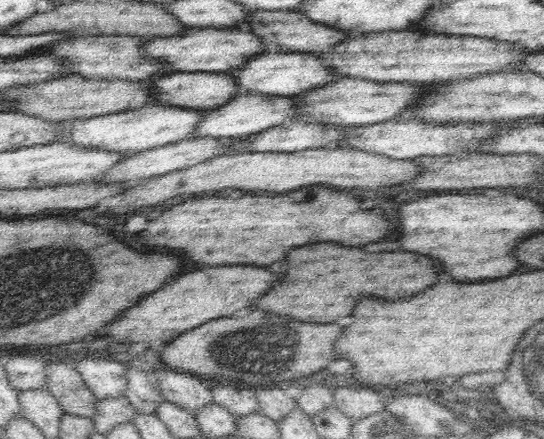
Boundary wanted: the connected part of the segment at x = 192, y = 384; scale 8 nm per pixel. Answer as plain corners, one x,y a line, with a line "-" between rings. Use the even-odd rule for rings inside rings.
163,367
155,372
161,395
170,401
192,413
213,401
209,385
192,376

